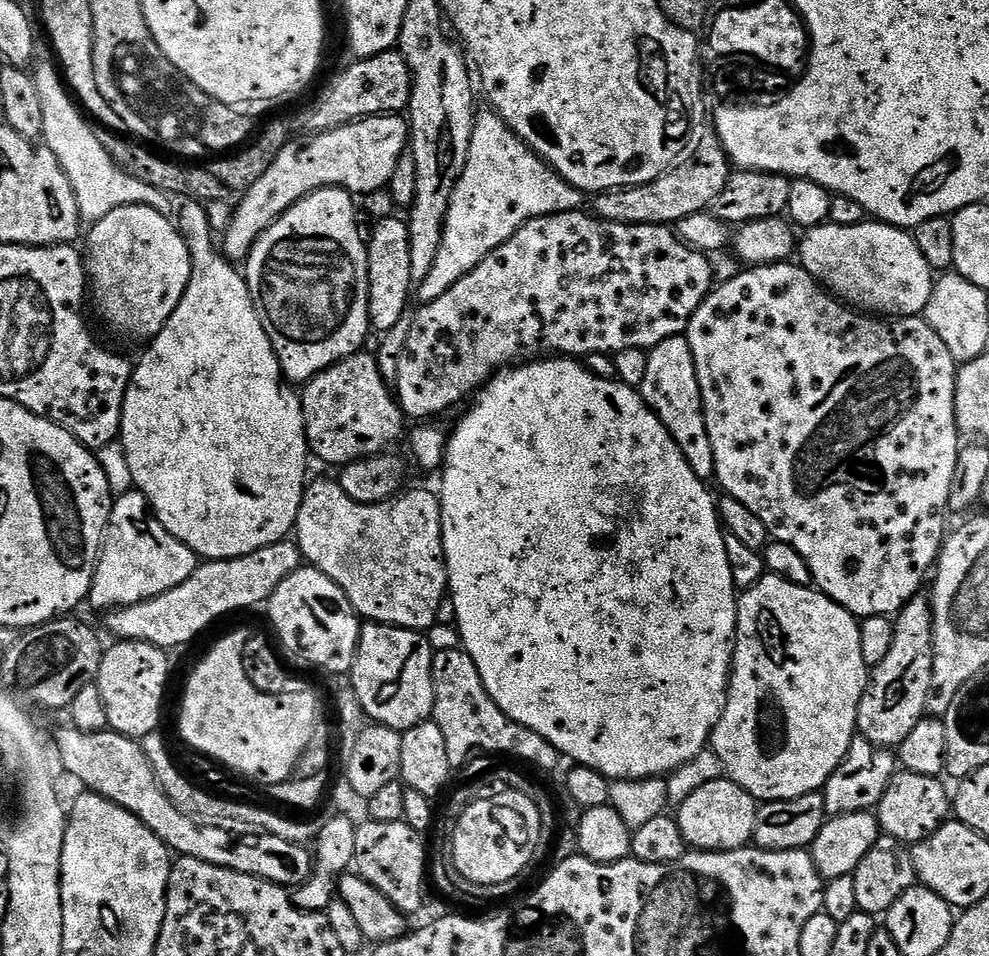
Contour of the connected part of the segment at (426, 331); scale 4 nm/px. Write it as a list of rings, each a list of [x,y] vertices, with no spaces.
[[[584,210],[559,212],[527,220],[509,240],[502,242],[502,246],[498,246],[489,256],[482,258],[482,262],[478,262],[478,266],[470,270],[470,274],[454,282],[454,286],[450,286],[450,290],[446,290],[442,298],[434,298],[434,302],[429,304],[420,304],[417,312],[411,313],[410,335],[406,338],[406,346],[398,358],[398,370],[394,381],[394,395],[400,401],[400,409],[409,421],[428,422],[431,421],[428,420],[431,416],[440,416],[447,408],[462,403],[464,399],[467,401],[497,372],[509,366],[519,365],[521,362],[531,362],[537,358],[551,358],[557,354],[569,358],[585,358],[584,356],[600,356],[603,352],[615,354],[635,348],[645,350],[657,348],[663,340],[687,333],[688,322],[692,319],[692,315],[700,308],[700,303],[708,297],[709,292],[713,291],[712,264],[708,260],[711,259],[705,253],[684,243],[667,224],[610,222],[601,220],[599,216],[589,214]]]

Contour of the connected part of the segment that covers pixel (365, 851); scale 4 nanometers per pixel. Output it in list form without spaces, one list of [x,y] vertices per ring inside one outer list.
[[[367,818],[361,820],[356,824],[355,871],[386,898],[390,898],[390,902],[394,902],[394,906],[400,912],[411,914],[418,911],[424,904],[424,880],[426,884],[425,837],[403,820],[398,822],[378,822]]]

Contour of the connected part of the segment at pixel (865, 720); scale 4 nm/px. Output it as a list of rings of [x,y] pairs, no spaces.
[[[921,594],[900,609],[894,620],[894,642],[890,651],[878,667],[871,669],[868,688],[858,706],[856,726],[859,735],[880,748],[899,749],[910,730],[914,730],[914,726],[918,726],[918,722],[925,719],[928,712],[934,660],[932,601],[927,595]]]

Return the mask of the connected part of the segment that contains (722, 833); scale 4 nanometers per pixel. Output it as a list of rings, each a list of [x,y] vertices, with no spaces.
[[[727,778],[708,782],[675,809],[674,815],[689,849],[701,852],[729,852],[749,847],[756,825],[758,802],[745,788]]]

